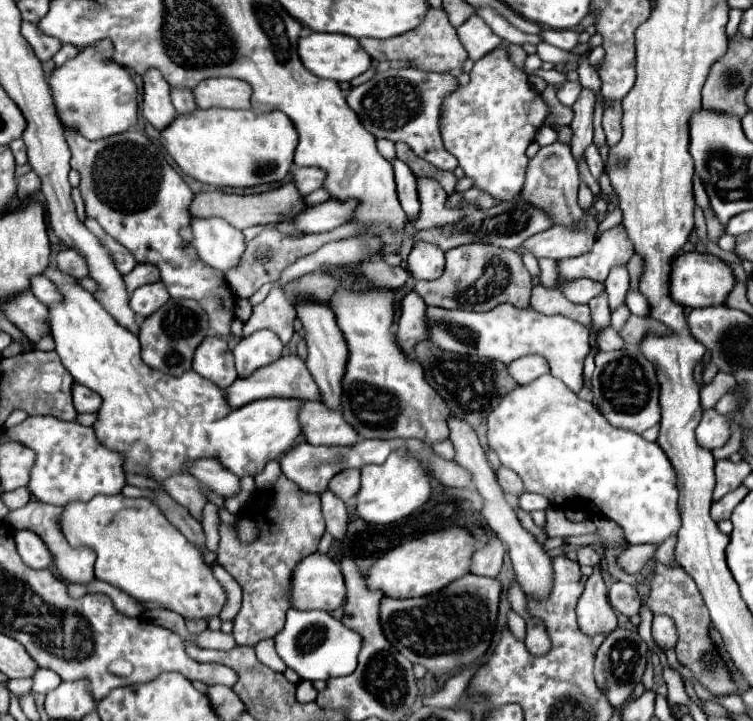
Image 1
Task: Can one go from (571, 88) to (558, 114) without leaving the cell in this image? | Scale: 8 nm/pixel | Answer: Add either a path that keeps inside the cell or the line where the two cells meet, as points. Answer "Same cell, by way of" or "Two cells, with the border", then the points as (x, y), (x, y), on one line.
Two cells, with the border (557, 89), (556, 96), (558, 97), (558, 100), (563, 105), (572, 107)

